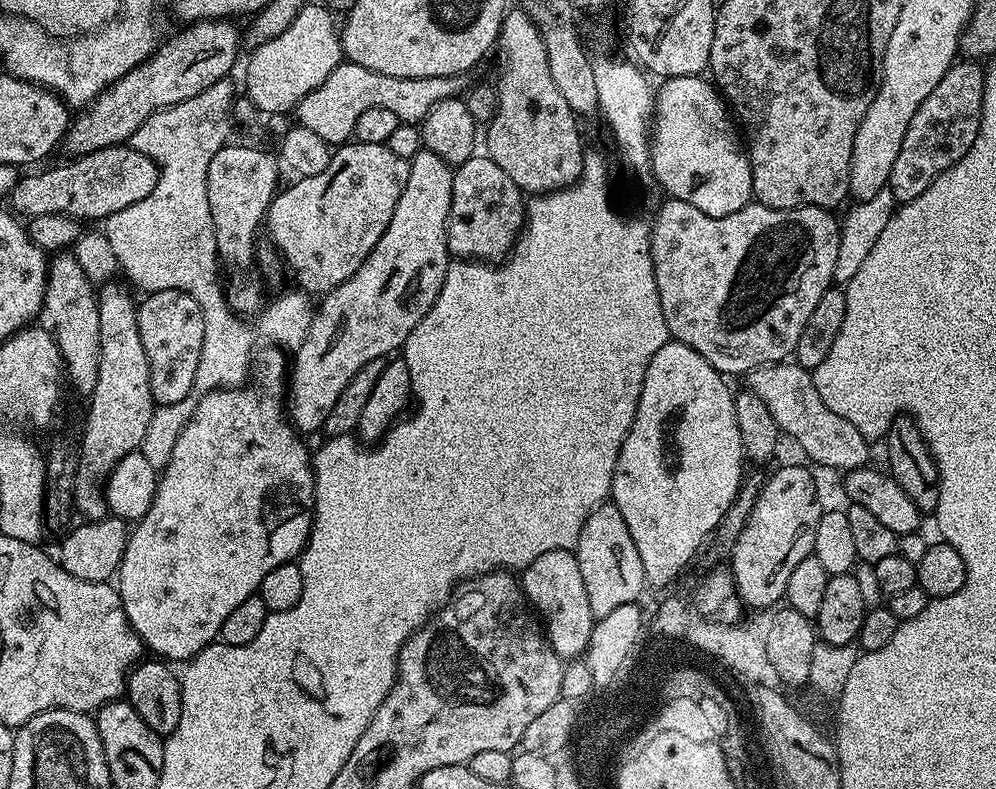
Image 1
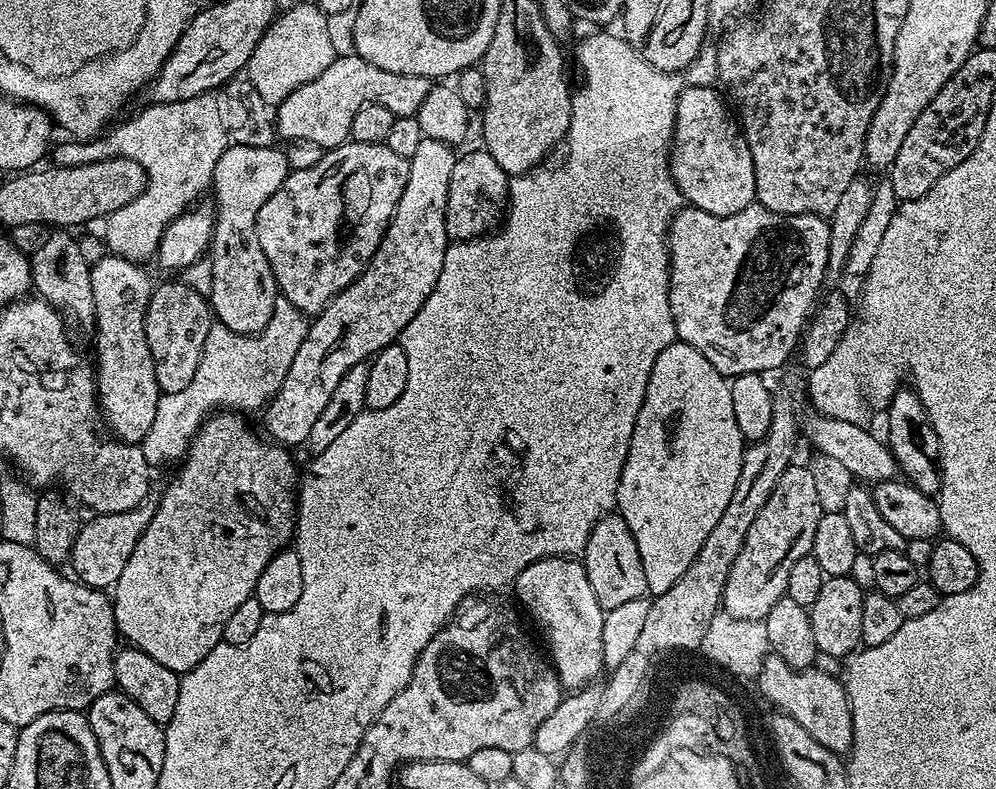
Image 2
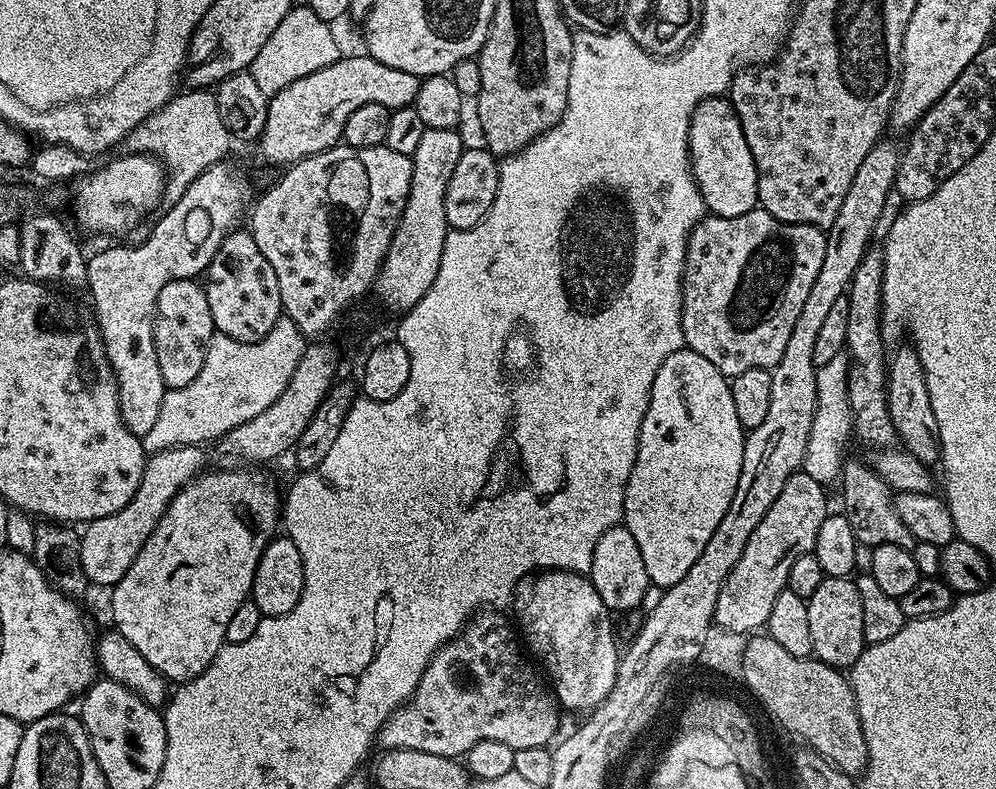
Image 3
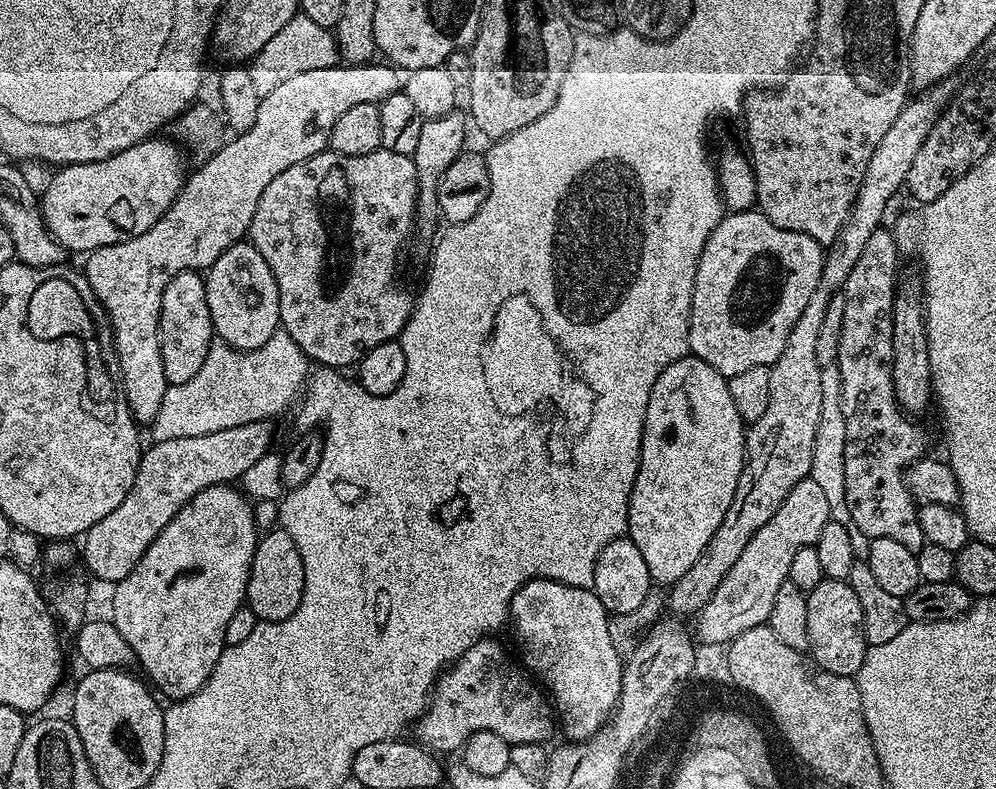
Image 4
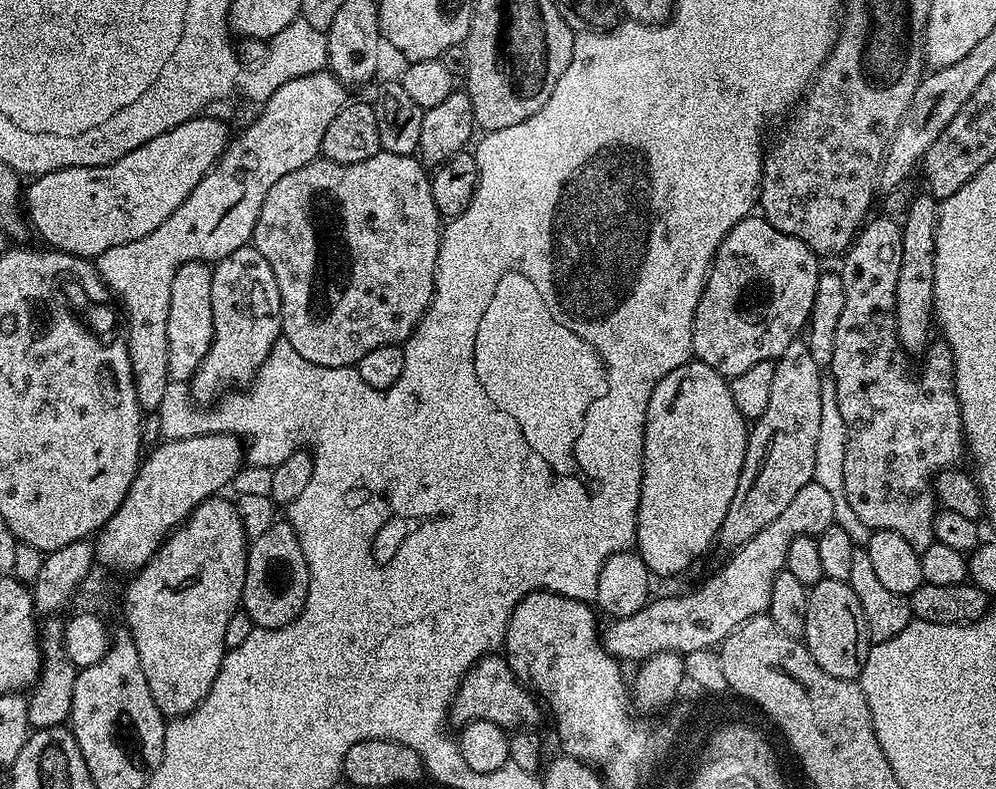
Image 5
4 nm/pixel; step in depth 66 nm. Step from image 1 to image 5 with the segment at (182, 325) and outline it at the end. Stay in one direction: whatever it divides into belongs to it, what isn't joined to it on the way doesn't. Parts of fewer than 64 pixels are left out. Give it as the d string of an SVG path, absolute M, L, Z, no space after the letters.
M203 260L178 266L174 282L170 282L170 312L166 317L166 366L172 382L191 381L212 348L214 338L214 306L210 302L213 265Z

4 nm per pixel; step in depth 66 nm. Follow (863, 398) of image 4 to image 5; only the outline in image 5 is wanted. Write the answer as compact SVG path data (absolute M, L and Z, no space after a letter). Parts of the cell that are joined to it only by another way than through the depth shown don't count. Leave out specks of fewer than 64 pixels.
M888 215L869 219L856 233L852 247L843 253L844 265L838 268L846 290L846 306L834 330L834 358L830 379L836 387L836 405L846 429L842 490L854 514L867 528L877 532L894 530L902 534L916 552L922 553L934 542L934 525L938 501L934 491L934 474L955 468L966 456L964 427L952 378L950 353L943 343L929 343L923 353L920 372L908 369L909 357L896 337L896 287L898 266L902 266L901 225Z

